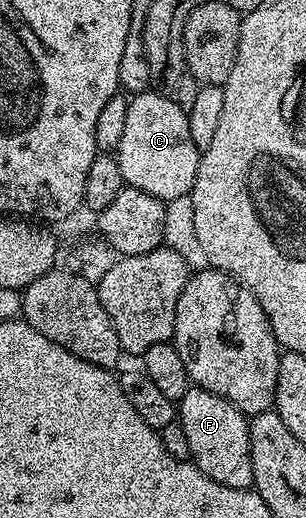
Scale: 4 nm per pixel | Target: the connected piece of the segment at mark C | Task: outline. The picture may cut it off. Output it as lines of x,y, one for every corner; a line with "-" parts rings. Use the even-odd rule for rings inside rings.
157,90
136,93
129,100
123,139
119,141
115,155
128,187
138,188
166,202
192,193
201,161
201,152
195,142
191,142
187,113
176,104
172,95

